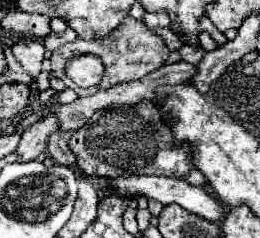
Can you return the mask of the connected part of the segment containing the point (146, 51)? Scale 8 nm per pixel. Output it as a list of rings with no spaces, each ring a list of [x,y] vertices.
[[[131,17],[125,19],[125,25],[123,29],[117,27],[115,31],[111,31],[107,37],[97,37],[97,39],[81,39],[77,37],[73,43],[67,43],[67,45],[61,45],[59,49],[53,51],[51,55],[51,71],[55,77],[59,77],[65,85],[67,85],[67,77],[65,77],[65,61],[75,57],[75,55],[81,55],[81,53],[93,53],[97,57],[101,57],[103,65],[105,65],[105,75],[103,75],[103,81],[93,87],[93,89],[109,89],[117,83],[125,83],[125,81],[135,81],[135,79],[141,79],[145,75],[149,75],[151,71],[159,69],[161,65],[165,65],[167,57],[169,57],[169,49],[165,45],[165,41],[155,35],[153,31],[149,31],[147,27],[139,27],[139,23]]]

